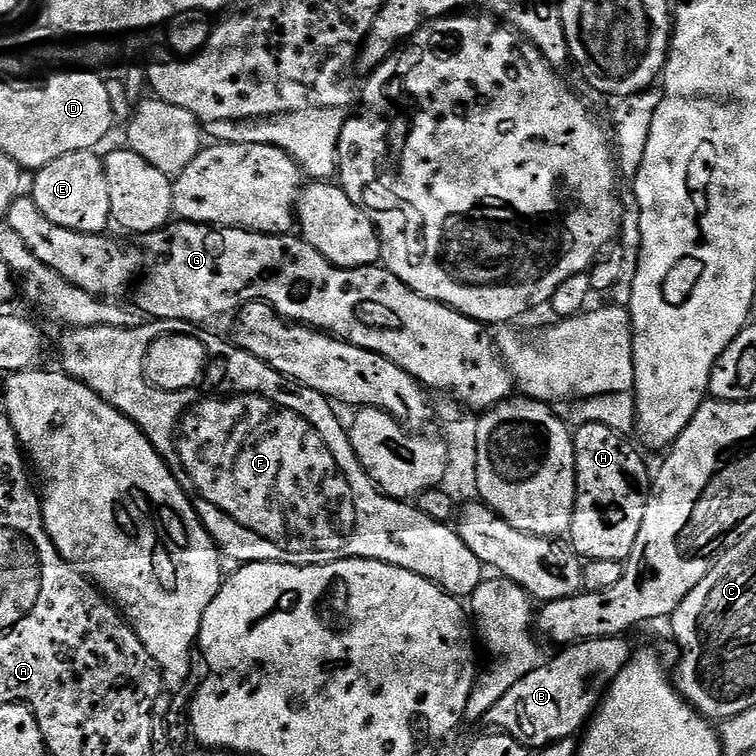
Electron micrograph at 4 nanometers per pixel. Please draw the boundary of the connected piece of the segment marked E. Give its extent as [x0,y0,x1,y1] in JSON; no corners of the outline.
[30,151,112,234]

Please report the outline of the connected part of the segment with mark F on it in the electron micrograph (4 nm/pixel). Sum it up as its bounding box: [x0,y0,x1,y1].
[60,320,482,598]

